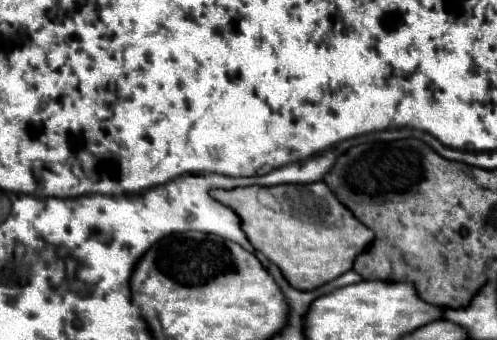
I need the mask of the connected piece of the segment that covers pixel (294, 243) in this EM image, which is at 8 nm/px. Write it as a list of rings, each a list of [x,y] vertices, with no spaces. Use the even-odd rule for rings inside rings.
[[[324,182],[302,184],[302,186],[300,184],[280,184],[280,186],[270,186],[270,188],[246,186],[246,188],[234,188],[234,190],[212,190],[210,194],[218,202],[232,208],[242,218],[242,228],[248,240],[252,242],[252,246],[264,252],[266,258],[272,260],[282,270],[286,280],[298,290],[314,290],[342,276],[344,272],[352,268],[354,258],[362,254],[374,240],[374,232],[368,230],[360,220],[356,220],[356,216],[344,204],[338,202],[338,198],[332,194],[332,190]],[[260,192],[270,194],[270,206],[262,202]]]

